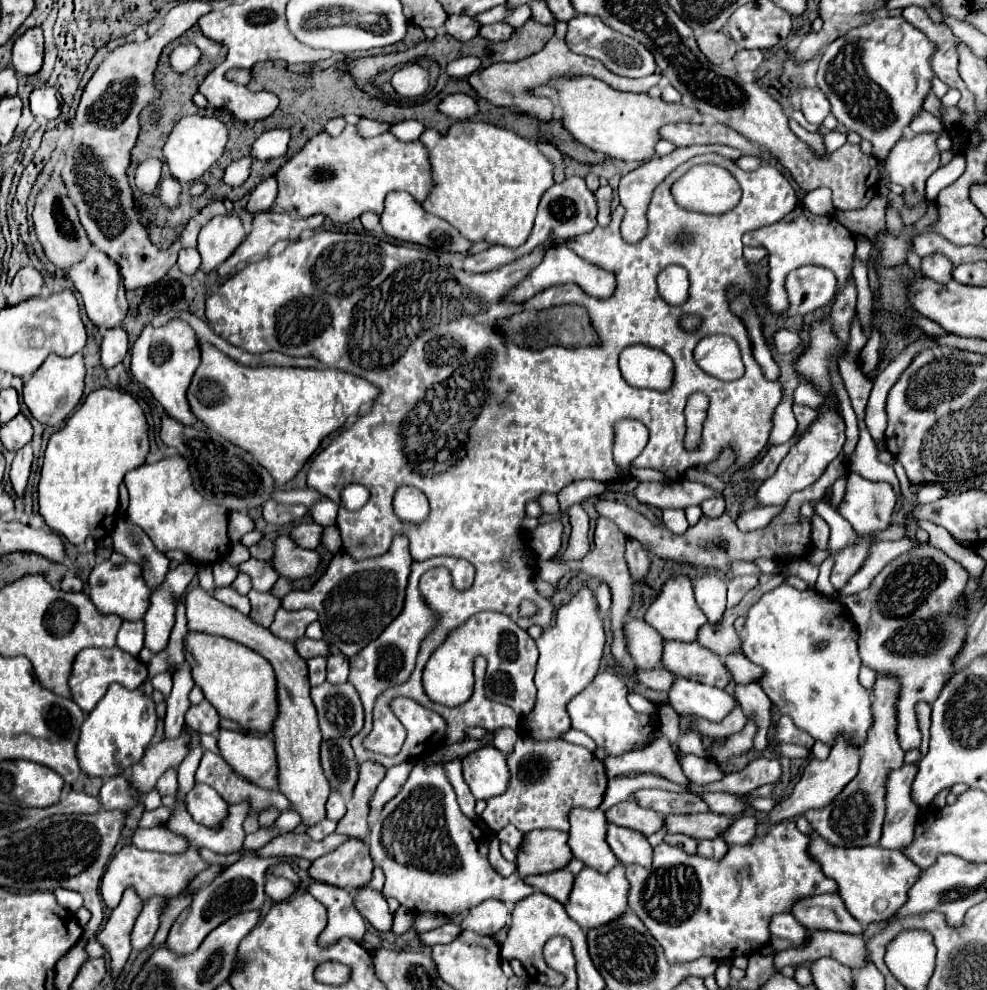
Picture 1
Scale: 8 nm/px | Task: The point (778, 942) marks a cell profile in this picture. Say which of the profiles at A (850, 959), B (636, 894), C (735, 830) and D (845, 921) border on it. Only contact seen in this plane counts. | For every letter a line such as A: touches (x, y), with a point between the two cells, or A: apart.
A: touches (796, 947)
B: touches (769, 923)
C: apart
D: touches (800, 922)

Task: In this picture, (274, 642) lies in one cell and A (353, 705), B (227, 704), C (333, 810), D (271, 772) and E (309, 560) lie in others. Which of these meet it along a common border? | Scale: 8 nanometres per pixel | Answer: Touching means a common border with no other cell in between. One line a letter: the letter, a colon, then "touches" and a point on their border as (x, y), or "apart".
A: touches (316, 713)
B: touches (255, 652)
C: touches (326, 802)
D: touches (277, 760)
E: apart

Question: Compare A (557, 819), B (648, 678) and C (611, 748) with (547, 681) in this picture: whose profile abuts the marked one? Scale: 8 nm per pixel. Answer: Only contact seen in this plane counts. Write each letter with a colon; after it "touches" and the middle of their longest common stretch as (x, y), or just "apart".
A: touches (540, 740)
B: apart
C: touches (574, 696)

